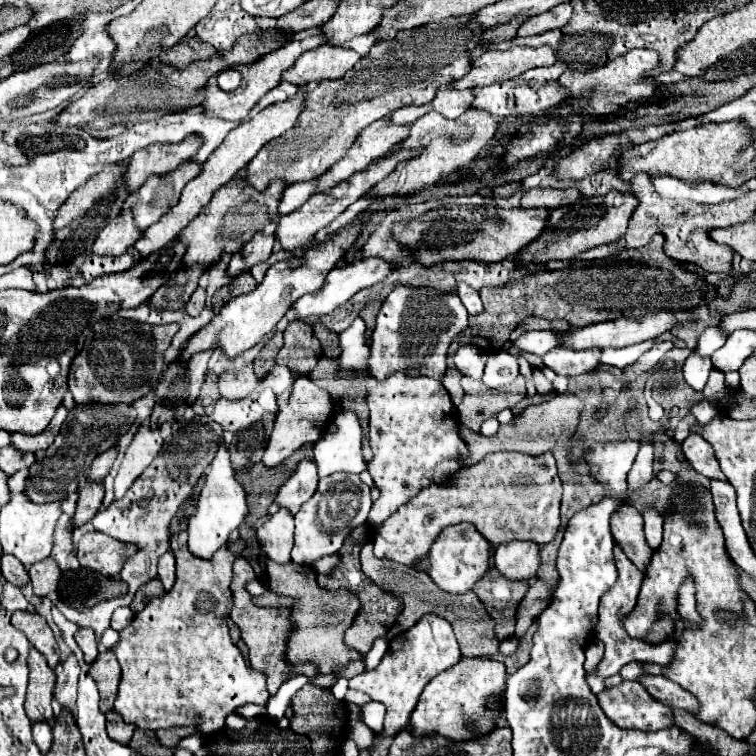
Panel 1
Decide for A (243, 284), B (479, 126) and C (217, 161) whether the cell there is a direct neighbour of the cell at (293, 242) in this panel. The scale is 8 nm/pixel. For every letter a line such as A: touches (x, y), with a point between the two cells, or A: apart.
A: apart
B: touches (398, 163)
C: apart

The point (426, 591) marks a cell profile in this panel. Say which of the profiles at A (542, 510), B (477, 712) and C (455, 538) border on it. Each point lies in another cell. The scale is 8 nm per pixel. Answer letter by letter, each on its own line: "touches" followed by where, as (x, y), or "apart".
A: touches (387, 559)
B: touches (480, 656)
C: touches (442, 588)

